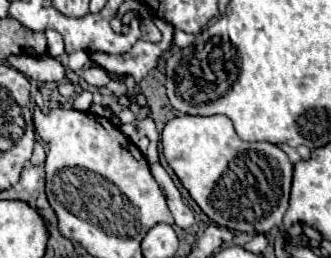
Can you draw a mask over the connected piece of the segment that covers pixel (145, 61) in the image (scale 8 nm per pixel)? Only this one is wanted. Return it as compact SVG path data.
M139 40L129 52L125 54L107 54L107 52L95 52L91 54L91 60L105 68L109 74L119 74L119 76L133 76L135 82L139 84L141 78L155 68L157 64L157 58L161 54L161 48L159 44L153 44L153 42L145 42L145 40Z

